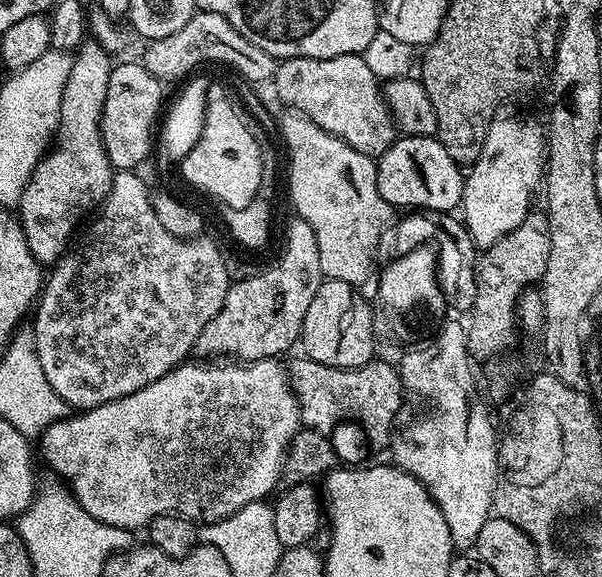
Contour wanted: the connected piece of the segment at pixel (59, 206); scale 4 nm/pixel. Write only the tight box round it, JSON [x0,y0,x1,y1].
[17,41,113,265]

